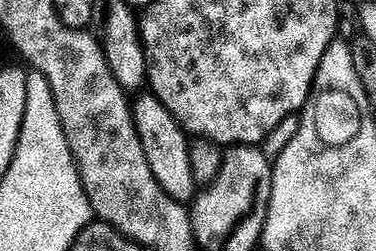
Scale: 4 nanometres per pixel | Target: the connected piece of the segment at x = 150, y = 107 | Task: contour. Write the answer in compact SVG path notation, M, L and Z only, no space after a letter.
M144 91L136 101L134 98L133 118L135 131L141 141L145 159L149 163L149 171L153 171L153 175L157 179L157 183L163 188L164 194L172 202L194 202L197 196L197 186L193 179L193 167L189 167L191 147L188 134L183 132L183 129L169 115L167 108L150 91Z

